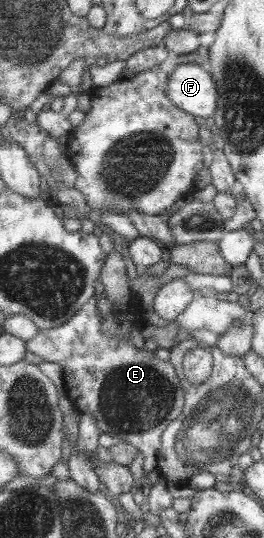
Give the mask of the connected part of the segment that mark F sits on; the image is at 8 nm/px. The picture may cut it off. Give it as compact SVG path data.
M177 64L168 74L165 96L172 106L191 116L208 118L213 115L217 90L207 67L194 64Z

